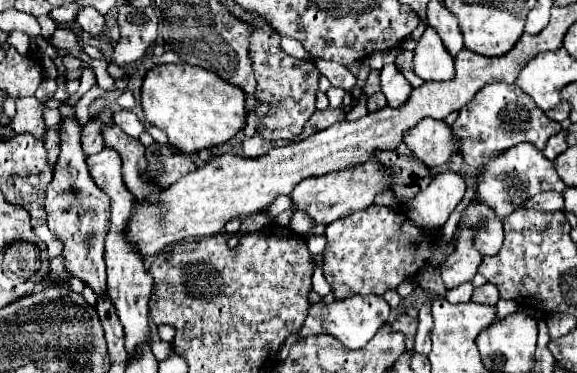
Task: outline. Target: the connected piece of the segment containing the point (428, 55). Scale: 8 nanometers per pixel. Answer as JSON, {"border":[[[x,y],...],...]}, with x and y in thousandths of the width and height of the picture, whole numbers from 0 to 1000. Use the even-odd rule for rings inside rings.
{"border":[[[749,72],[735,83],[718,131],[718,196],[731,217],[776,217],[787,201],[787,158]]]}

